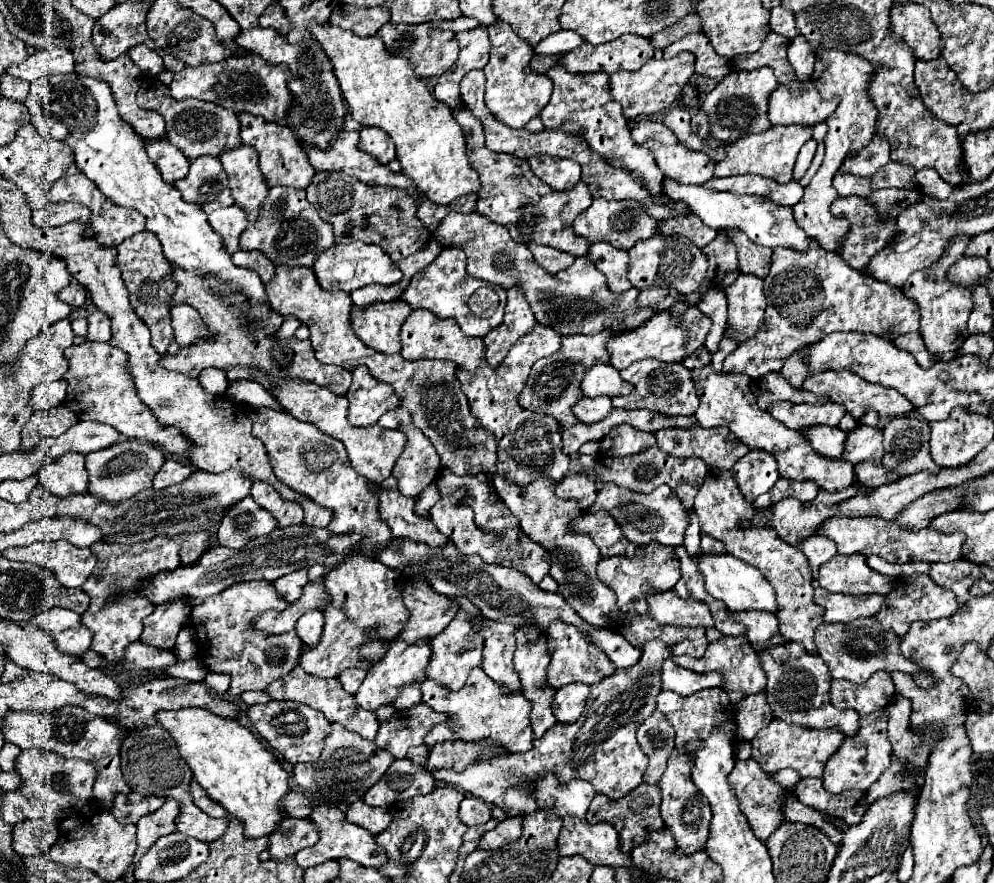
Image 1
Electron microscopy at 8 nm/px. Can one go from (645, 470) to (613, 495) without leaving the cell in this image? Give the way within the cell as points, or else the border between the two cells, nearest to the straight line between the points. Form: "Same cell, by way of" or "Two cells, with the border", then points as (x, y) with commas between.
Two cells, with the border (600, 483), (615, 483), (620, 487), (647, 494), (660, 487), (660, 485), (668, 485), (678, 496), (680, 503), (689, 511)

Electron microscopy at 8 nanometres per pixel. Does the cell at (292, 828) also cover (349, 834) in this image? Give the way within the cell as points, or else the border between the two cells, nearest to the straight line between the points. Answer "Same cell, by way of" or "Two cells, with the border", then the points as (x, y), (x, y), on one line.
Two cells, with the border (294, 858), (298, 851), (304, 850), (306, 847), (311, 847), (319, 841), (319, 832), (317, 832), (316, 825), (314, 825), (307, 818)

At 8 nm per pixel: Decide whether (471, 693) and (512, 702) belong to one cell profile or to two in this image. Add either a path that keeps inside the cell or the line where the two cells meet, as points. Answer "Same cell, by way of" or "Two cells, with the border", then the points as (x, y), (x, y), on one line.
Same cell, by way of (473, 696), (500, 713)

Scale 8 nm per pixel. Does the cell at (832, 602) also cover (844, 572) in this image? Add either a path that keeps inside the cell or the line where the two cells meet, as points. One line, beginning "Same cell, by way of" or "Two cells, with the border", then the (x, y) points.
Two cells, with the border (816, 585), (819, 585), (820, 587), (827, 589), (830, 593), (841, 593), (844, 595), (880, 594), (885, 596)

